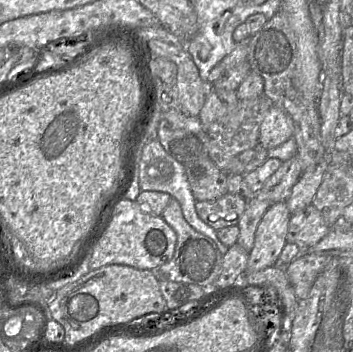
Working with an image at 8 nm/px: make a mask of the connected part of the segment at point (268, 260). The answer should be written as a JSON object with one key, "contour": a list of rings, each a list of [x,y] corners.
{"contour":[[[286,202],[273,203],[264,213],[255,232],[247,263],[248,272],[257,272],[277,264],[287,243],[291,213]]]}

